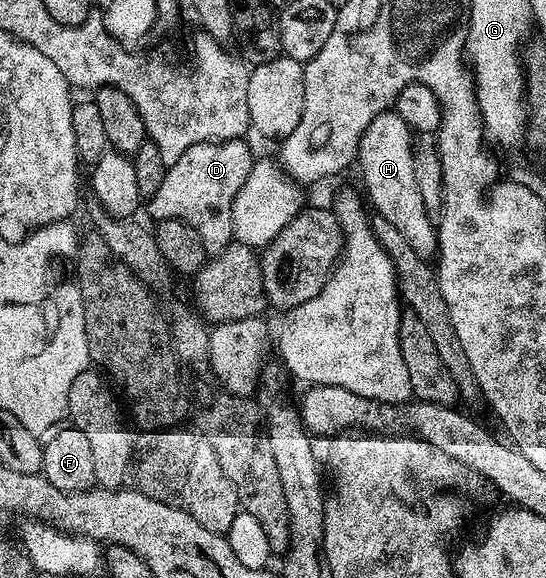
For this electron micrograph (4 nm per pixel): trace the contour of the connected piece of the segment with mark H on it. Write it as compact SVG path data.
M394 109L381 112L359 139L357 168L363 174L363 183L367 186L365 195L374 214L385 217L385 221L413 245L413 253L430 260L437 251L437 227L429 217L421 189L417 187L417 173L413 173L415 147L411 138L411 128L401 121Z

